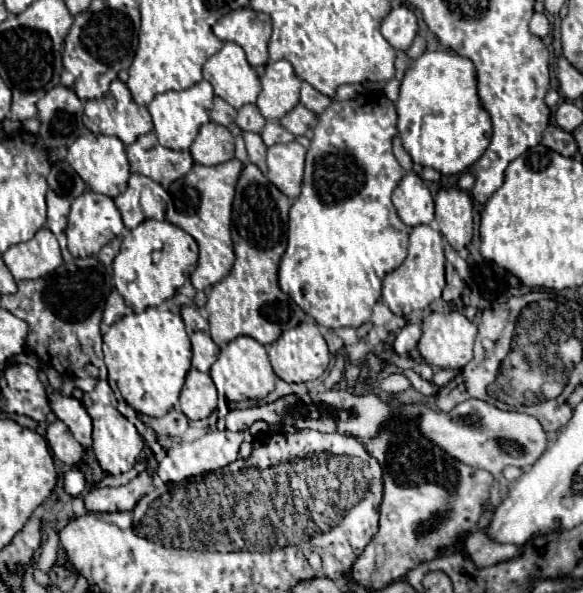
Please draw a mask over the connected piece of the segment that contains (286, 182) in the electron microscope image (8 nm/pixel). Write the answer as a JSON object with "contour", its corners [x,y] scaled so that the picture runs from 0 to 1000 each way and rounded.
{"contour":[[[513,239],[472,243],[458,253],[461,304],[496,334],[509,334],[520,304],[523,250]]]}

